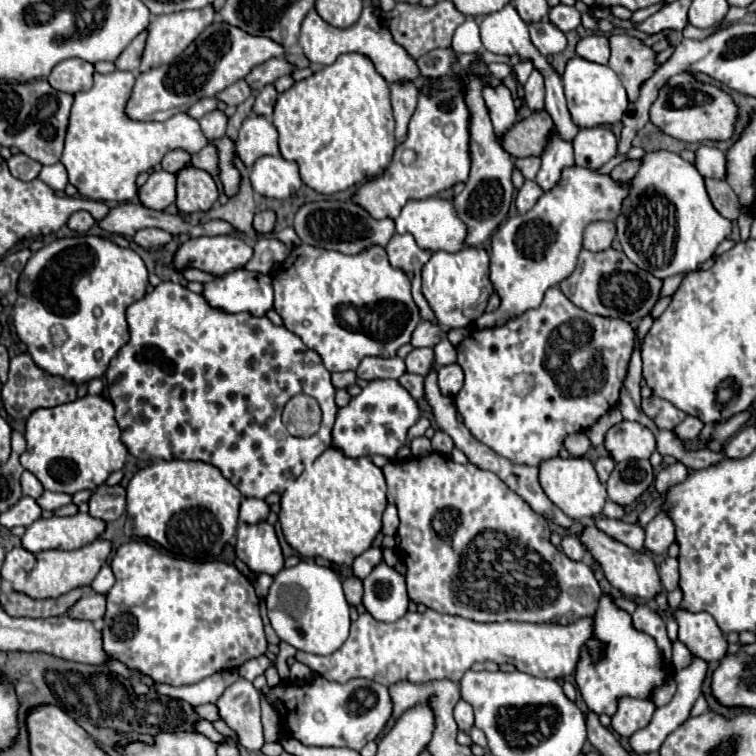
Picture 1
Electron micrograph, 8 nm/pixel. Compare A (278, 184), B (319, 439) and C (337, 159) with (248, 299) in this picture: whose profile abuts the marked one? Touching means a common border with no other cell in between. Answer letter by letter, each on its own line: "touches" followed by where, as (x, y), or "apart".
A: apart
B: touches (228, 313)
C: apart

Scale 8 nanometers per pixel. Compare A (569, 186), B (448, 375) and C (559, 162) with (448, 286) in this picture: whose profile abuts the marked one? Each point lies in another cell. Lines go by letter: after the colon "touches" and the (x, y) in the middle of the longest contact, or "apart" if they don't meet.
A: touches (489, 272)
B: apart
C: apart

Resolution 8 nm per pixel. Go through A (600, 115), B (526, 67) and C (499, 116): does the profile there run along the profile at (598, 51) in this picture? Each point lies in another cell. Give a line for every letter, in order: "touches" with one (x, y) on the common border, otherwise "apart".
A: touches (591, 61)
B: apart
C: apart

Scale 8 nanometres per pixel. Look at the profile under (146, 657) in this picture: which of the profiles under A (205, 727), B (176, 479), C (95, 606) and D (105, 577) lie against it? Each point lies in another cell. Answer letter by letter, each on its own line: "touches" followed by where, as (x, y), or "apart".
A: apart
B: touches (169, 553)
C: touches (105, 609)
D: touches (113, 575)

